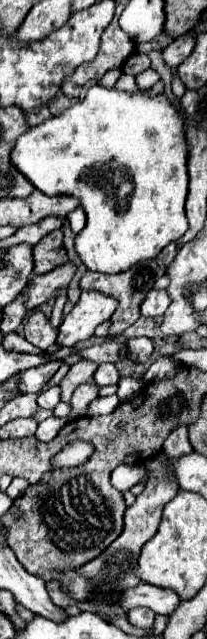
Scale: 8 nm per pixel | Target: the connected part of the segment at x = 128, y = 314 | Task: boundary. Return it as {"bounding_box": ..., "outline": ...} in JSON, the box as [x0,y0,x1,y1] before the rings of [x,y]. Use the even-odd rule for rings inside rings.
{"bounding_box":[79,242,177,334],"outline":[[[171,242],[171,244],[167,244],[167,246],[161,250],[161,254],[157,254],[155,258],[145,260],[145,262],[139,262],[139,264],[131,266],[129,270],[121,272],[121,274],[99,274],[99,272],[91,272],[91,270],[85,272],[85,276],[83,276],[81,282],[79,282],[81,290],[101,290],[101,292],[111,294],[111,296],[115,296],[115,298],[119,300],[119,308],[117,308],[115,314],[111,316],[109,334],[121,334],[127,326],[131,326],[131,324],[141,316],[141,314],[139,314],[139,306],[141,306],[145,294],[153,288],[155,280],[165,274],[165,268],[167,268],[167,264],[175,258],[175,254],[177,254],[177,242]]]}

